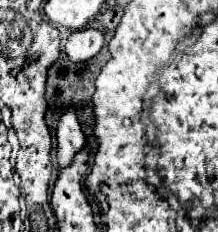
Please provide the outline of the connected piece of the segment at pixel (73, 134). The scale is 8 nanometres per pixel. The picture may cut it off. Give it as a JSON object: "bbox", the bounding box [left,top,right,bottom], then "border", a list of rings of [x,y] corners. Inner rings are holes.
{"bbox":[56,105,86,167],"border":[[[66,105],[58,129],[56,129],[56,139],[58,139],[58,163],[60,167],[68,167],[72,157],[84,147],[86,137],[82,133],[82,127],[78,123],[76,115],[76,105]]]}

